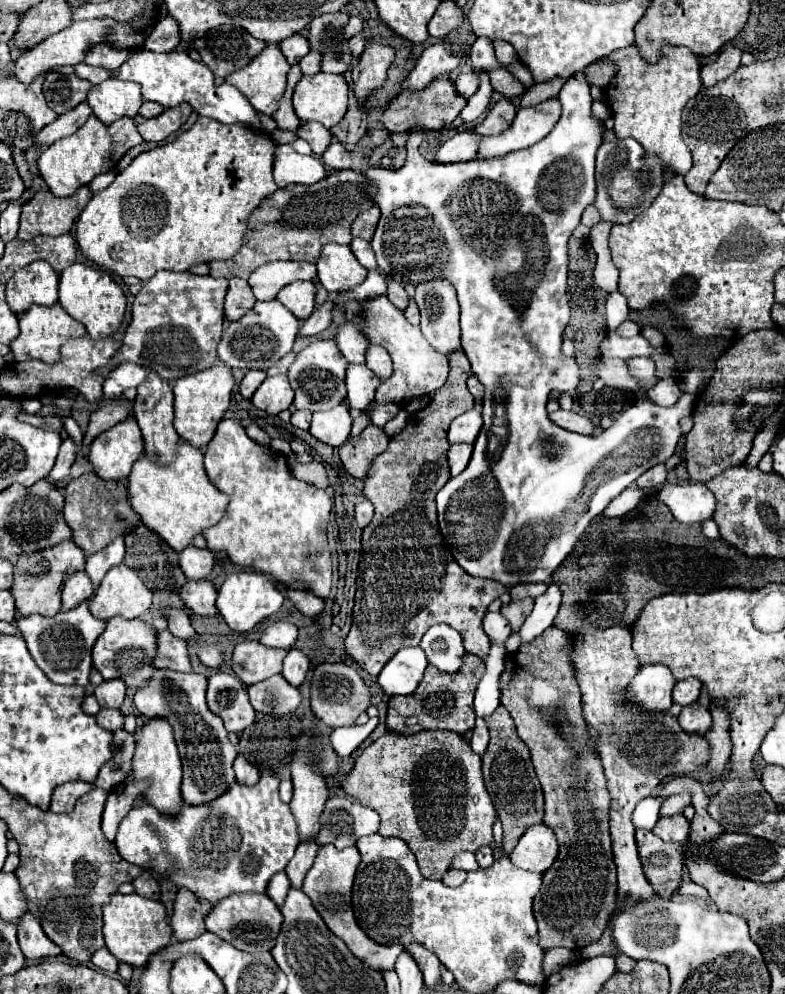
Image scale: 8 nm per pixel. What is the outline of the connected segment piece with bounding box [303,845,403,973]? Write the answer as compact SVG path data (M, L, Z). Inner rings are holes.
M321 845L319 853L315 857L313 867L307 871L305 881L303 881L303 891L307 893L307 897L313 901L313 907L319 911L319 915L323 917L325 925L339 937L345 941L345 945L349 947L349 951L363 961L367 967L375 969L375 971L393 971L395 969L395 961L397 957L403 953L401 945L377 945L375 941L371 941L369 937L365 937L365 933L359 929L355 915L351 913L351 887L353 887L353 879L355 879L355 871L357 865L361 861L361 855L357 851L357 847L347 847L347 849L337 849L333 845Z

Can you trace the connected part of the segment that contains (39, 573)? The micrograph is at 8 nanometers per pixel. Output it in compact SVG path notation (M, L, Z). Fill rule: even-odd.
M61 541L53 547L47 549L39 549L35 553L23 553L19 555L17 563L15 563L15 571L13 571L13 587L11 587L11 595L15 599L15 607L21 615L31 615L31 613L39 613L39 615L55 615L61 609L61 587L63 581L85 567L85 553L83 549L79 549L73 541Z

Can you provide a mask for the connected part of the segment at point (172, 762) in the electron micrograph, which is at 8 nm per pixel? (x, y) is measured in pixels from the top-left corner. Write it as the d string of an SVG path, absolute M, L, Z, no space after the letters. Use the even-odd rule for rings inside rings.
M151 719L143 729L135 733L135 755L133 755L133 769L131 775L135 781L149 779L149 787L143 791L143 799L153 805L161 815L175 817L181 811L183 797L181 797L181 759L173 739L173 729L163 719Z

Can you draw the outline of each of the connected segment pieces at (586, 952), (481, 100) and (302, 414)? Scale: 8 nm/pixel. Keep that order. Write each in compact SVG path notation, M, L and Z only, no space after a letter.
M611 925L605 929L605 933L601 935L599 941L587 945L585 949L579 951L579 957L581 959L591 959L591 957L597 957L597 955L615 955L617 953L617 945L613 941L613 935L611 935Z
M473 69L473 71L479 75L479 89L477 89L477 93L475 93L473 97L469 97L467 105L465 105L463 111L459 113L459 117L461 117L463 123L473 123L473 121L477 121L477 119L483 115L483 111L487 109L489 99L491 99L491 93L493 93L487 73L479 73L479 69Z
M295 411L291 415L291 423L293 427L299 427L299 429L309 429L309 423L311 423L311 413L309 411Z

